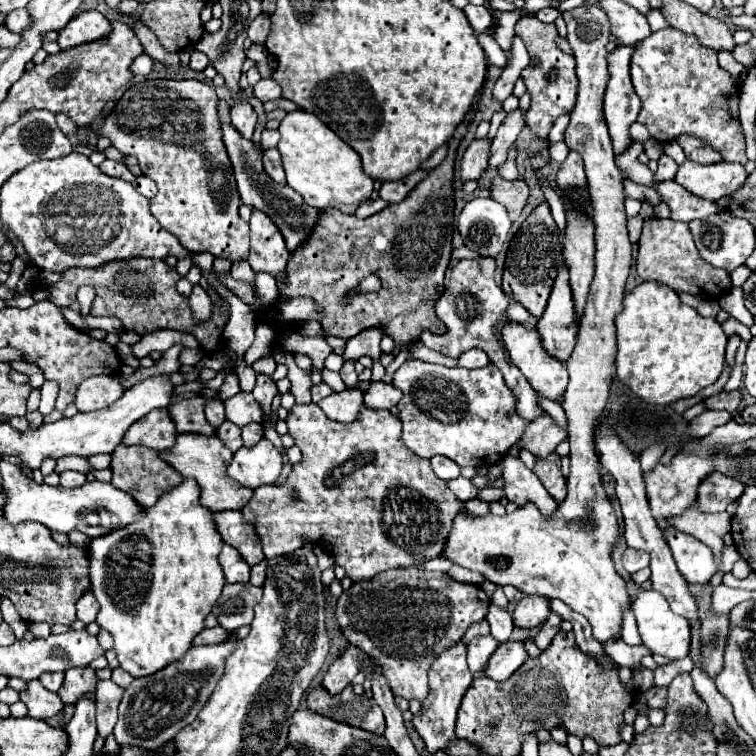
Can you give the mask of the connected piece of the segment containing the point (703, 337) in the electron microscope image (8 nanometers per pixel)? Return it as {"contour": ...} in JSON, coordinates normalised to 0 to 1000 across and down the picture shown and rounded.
{"contour":[[[851,373],[824,394],[824,410],[813,421],[816,431],[816,500],[832,511],[845,526],[861,534],[890,534],[901,526],[914,526],[925,516],[940,511],[959,479],[962,444],[946,421],[925,418],[914,405],[906,405],[896,386],[872,373]]]}

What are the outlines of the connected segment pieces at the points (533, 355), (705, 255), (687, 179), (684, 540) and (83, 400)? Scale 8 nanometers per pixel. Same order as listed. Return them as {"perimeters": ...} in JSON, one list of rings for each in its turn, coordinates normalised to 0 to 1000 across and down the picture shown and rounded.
{"perimeters":[[[[671,426],[663,434],[663,450],[665,450],[668,463],[673,466],[676,479],[692,492],[692,497],[700,503],[700,508],[708,519],[713,519],[716,524],[721,524],[726,529],[734,529],[737,524],[747,521],[747,511],[750,511],[747,479],[742,479],[721,466],[721,460],[716,458],[716,444],[708,434],[694,434],[687,426]]],[[[946,283],[933,291],[917,291],[911,302],[917,310],[919,325],[925,331],[925,339],[940,352],[956,354],[962,360],[970,360],[975,352],[985,349],[985,344],[993,339],[999,328],[999,302],[983,288],[972,288],[967,283]]],[[[906,212],[896,225],[893,241],[919,259],[948,267],[951,262],[967,259],[972,251],[978,251],[985,243],[985,235],[988,228],[980,217],[951,214],[930,220]]],[[[893,698],[885,701],[885,706],[880,706],[880,714],[885,714],[896,751],[909,765],[909,770],[935,772],[940,762],[948,757],[943,730],[927,714],[903,706]]],[[[120,497],[112,500],[99,524],[99,537],[104,545],[123,545],[147,537],[155,526],[160,526],[163,513],[155,497]]]]}

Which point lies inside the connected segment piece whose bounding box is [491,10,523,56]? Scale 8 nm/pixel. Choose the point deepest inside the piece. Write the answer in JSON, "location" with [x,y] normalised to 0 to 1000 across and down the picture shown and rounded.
{"location":[667,28]}

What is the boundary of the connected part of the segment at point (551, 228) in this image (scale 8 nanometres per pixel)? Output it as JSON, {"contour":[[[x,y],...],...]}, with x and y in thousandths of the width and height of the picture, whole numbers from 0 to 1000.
{"contour":[[[718,267],[697,286],[697,291],[689,296],[687,307],[679,312],[673,323],[663,381],[681,399],[692,402],[702,418],[716,421],[724,405],[724,394],[729,389],[734,365],[742,352],[745,352],[745,325],[739,317],[739,304],[731,294],[724,267]]]}

